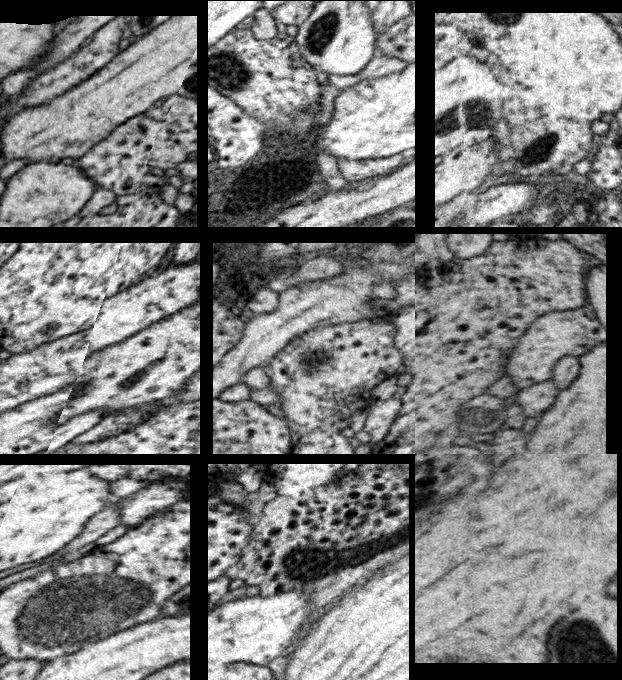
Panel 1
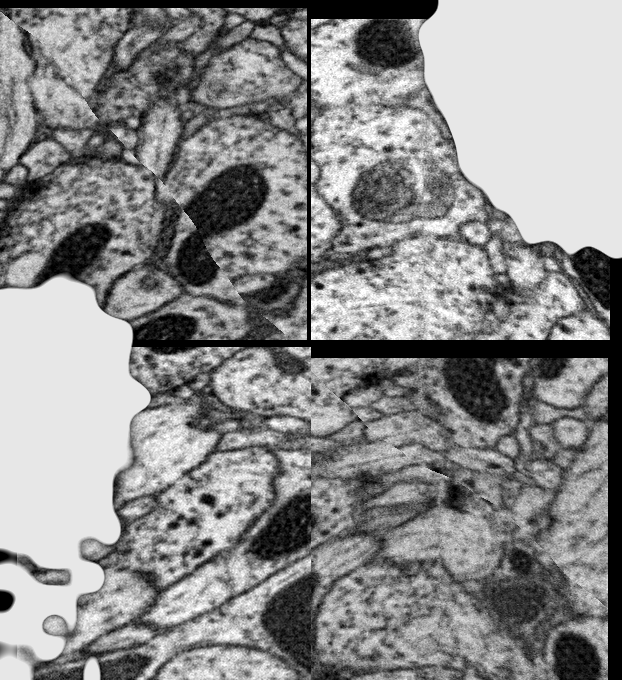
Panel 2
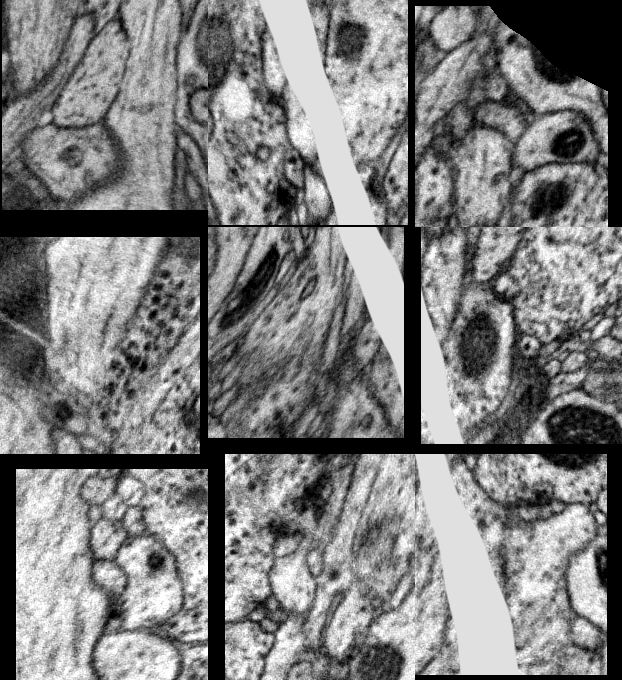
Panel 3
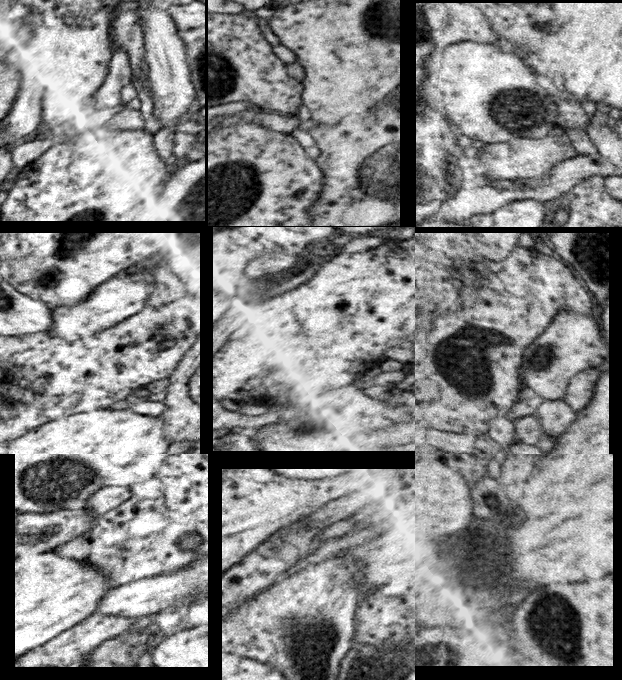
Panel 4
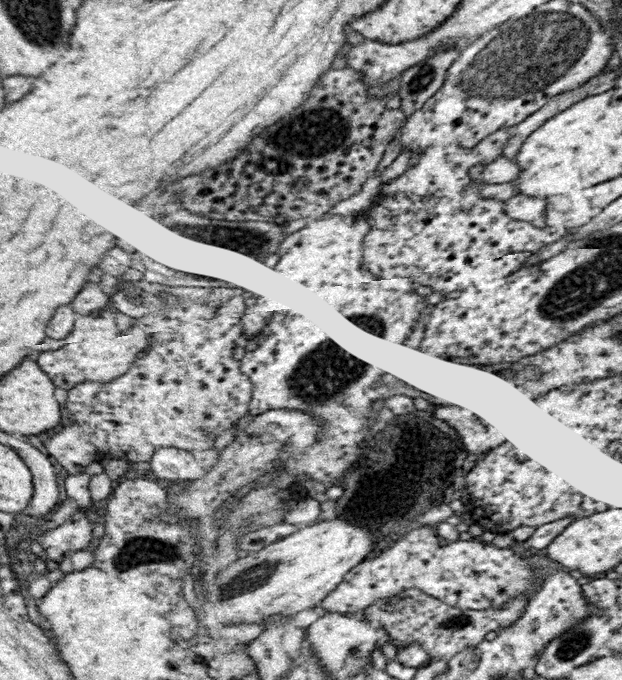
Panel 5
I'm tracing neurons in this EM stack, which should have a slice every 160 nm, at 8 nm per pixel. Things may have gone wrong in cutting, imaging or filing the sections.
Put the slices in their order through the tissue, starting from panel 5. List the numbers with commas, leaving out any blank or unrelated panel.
5, 1, 3, 4, 2

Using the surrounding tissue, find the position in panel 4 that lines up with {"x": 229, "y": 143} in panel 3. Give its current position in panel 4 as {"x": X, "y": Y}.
{"x": 196, "y": 511}

